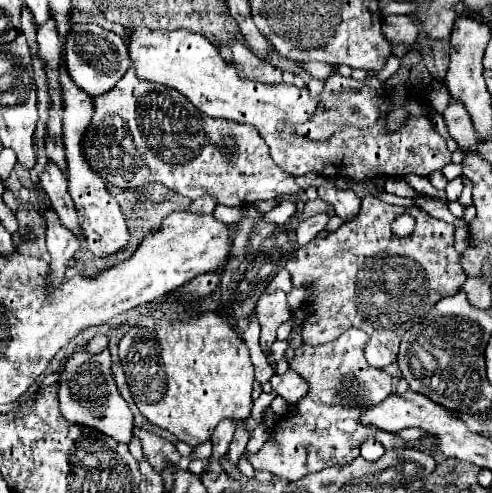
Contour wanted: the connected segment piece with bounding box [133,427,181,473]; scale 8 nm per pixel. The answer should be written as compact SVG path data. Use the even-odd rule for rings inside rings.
M139 427L133 429L133 435L137 435L141 439L143 455L147 457L147 461L153 465L155 471L161 473L167 463L177 463L181 459L175 445L169 443L167 439L159 437L159 435L153 435L153 433L149 433L145 429L139 429Z

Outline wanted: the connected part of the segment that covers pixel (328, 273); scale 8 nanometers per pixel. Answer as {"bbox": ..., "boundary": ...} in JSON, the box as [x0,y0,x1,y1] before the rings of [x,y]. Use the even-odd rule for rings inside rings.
{"bbox":[285,195,467,369],"boundary":[[[365,195],[361,211],[355,219],[343,223],[335,233],[329,233],[325,239],[317,237],[307,243],[307,247],[301,247],[297,255],[285,263],[285,269],[291,273],[293,285],[309,285],[311,289],[311,295],[307,297],[311,317],[305,321],[303,341],[311,345],[321,345],[335,341],[345,329],[363,329],[369,335],[365,359],[369,361],[369,365],[383,369],[397,361],[399,341],[403,333],[415,323],[423,321],[423,317],[439,299],[455,295],[467,277],[461,269],[459,253],[453,249],[455,227],[451,223],[433,219],[419,207],[405,209],[399,205],[387,205],[377,195]],[[403,213],[409,213],[415,219],[415,229],[407,237],[397,237],[391,231],[391,223]]]}

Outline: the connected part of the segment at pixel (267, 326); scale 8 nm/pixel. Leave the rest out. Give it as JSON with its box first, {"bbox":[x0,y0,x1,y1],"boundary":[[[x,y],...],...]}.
{"bbox":[255,291,291,373],"boundary":[[[275,291],[273,295],[263,293],[259,297],[259,301],[257,301],[255,317],[261,323],[261,347],[263,347],[263,352],[267,355],[267,359],[269,359],[269,363],[271,363],[271,367],[273,367],[273,371],[276,373],[277,363],[271,357],[269,347],[275,343],[279,325],[291,319],[291,309],[287,305],[287,295],[283,291]]]}

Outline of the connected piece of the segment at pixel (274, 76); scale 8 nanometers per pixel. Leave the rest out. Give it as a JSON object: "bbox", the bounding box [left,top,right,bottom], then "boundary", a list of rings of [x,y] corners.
{"bbox":[231,43,281,83],"boundary":[[[233,43],[231,47],[233,51],[233,61],[237,63],[239,75],[247,77],[247,79],[255,79],[255,81],[263,81],[263,83],[277,83],[281,81],[281,69],[251,55],[251,51],[241,45],[241,43]]]}

